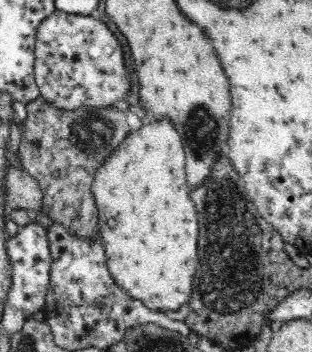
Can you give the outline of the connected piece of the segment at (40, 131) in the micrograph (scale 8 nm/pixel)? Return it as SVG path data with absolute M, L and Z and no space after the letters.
M39 95L36 100L29 102L27 104L28 117L23 122L23 130L21 134L21 142L19 147L20 164L22 164L24 170L30 173L40 185L40 188L44 190L44 200L43 208L45 209L45 214L48 214L53 221L63 224L70 232L73 232L76 236L81 236L82 238L91 238L92 236L97 236L99 234L99 210L97 210L96 199L93 197L92 183L97 170L104 164L104 162L112 154L112 150L118 148L118 145L125 140L128 133L131 131L128 125L128 120L126 119L125 108L124 107L104 107L98 110L86 110L86 109L76 109L75 111L68 110L58 110L54 109L50 103L46 102L46 99Z

